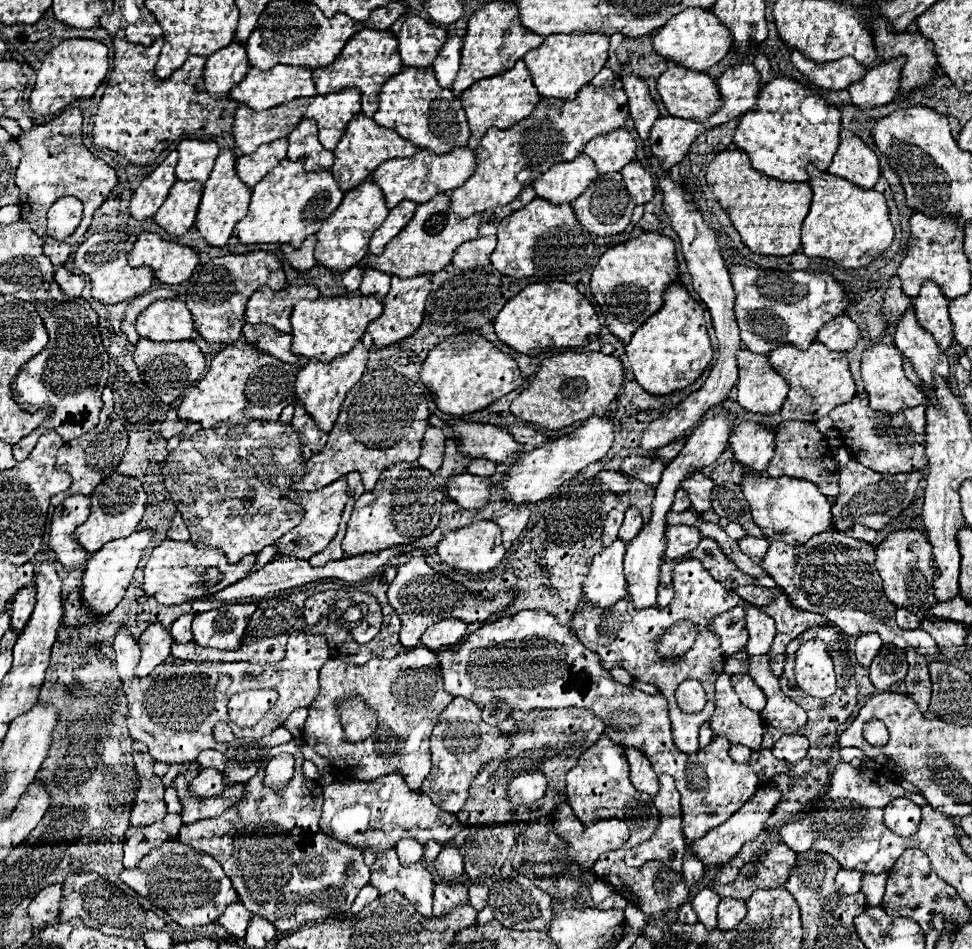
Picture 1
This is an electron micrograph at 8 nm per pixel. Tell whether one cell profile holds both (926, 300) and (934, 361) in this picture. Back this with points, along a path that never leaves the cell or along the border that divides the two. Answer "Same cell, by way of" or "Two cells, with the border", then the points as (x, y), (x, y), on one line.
Two cells, with the border (912, 308), (914, 309), (917, 323), (932, 335), (939, 349), (945, 352)

